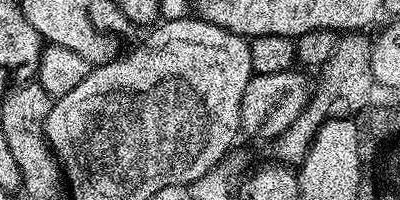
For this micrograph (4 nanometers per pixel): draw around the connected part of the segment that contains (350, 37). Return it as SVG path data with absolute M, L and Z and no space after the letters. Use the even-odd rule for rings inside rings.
M348 31L337 40L334 55L330 55L330 59L324 65L319 66L318 73L320 78L314 81L314 88L311 90L311 96L308 98L308 105L298 115L294 123L290 127L282 131L282 133L274 141L276 153L281 162L287 163L289 166L299 166L300 162L307 155L307 149L311 145L317 131L328 120L336 118L351 118L353 115L360 113L368 104L368 96L370 89L374 84L372 72L370 71L370 51L372 50L369 38L364 38L365 34L360 31Z

